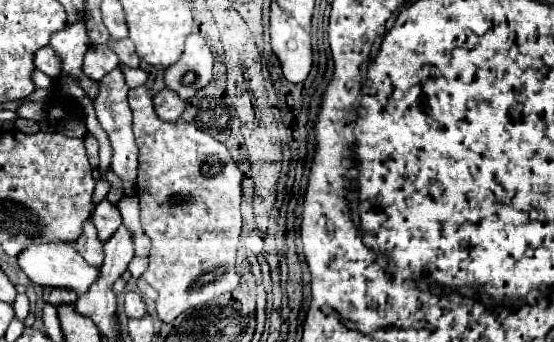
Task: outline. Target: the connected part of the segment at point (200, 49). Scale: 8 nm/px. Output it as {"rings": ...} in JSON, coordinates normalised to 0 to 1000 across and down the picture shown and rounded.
{"rings":[[[341,102],[327,173],[298,202],[298,254],[316,266],[327,289],[341,289],[356,260],[370,254],[384,225],[381,137],[359,102]]]}

